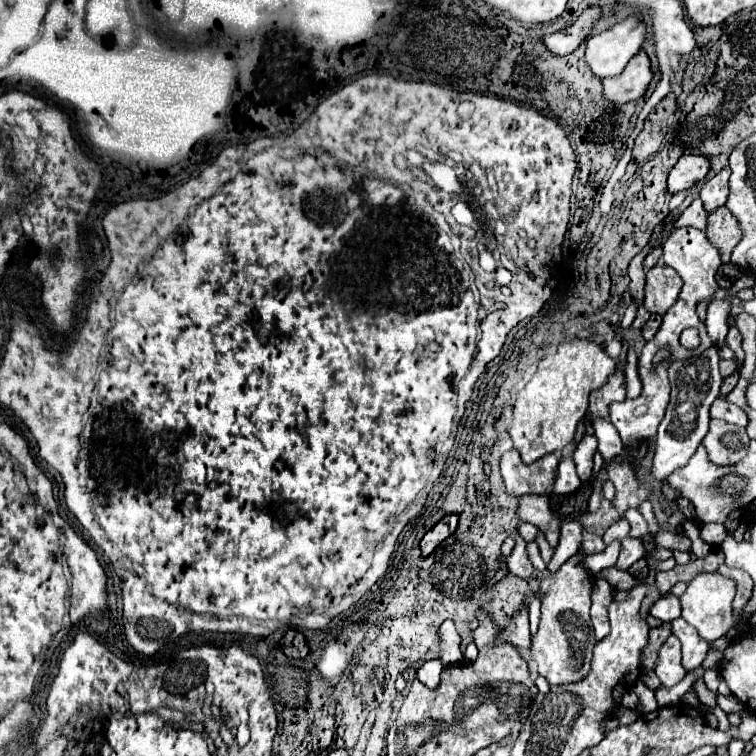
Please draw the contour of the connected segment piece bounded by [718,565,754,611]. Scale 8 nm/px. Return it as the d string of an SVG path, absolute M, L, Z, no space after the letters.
M720 565L720 567L718 567L718 573L724 575L724 577L728 577L728 579L734 579L734 581L736 581L736 597L734 597L732 607L734 607L736 611L740 611L740 609L750 601L750 597L752 597L752 587L754 587L754 583L752 583L750 575L746 575L746 571L742 571L742 569L732 569L732 567L728 567L728 565Z

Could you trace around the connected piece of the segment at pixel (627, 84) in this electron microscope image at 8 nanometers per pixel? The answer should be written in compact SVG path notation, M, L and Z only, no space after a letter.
M638 53L630 59L626 69L618 77L602 79L604 99L612 105L624 105L628 101L634 101L640 95L644 95L650 79L650 59L646 53Z

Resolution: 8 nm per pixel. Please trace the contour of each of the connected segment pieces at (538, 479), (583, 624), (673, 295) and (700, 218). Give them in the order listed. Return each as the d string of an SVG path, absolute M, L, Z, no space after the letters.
M504 453L500 459L500 471L502 471L506 493L514 497L522 497L526 493L544 495L546 491L552 489L556 481L554 473L544 473L548 471L544 461L526 465L520 461L518 453Z
M578 551L574 557L570 557L556 573L546 573L540 581L540 601L542 601L542 615L540 615L540 627L538 633L532 637L532 651L534 651L534 667L538 675L544 675L550 685L568 685L578 683L590 673L590 661L592 661L592 649L596 645L594 629L590 623L590 593L592 593L592 575L584 569L582 561L586 555Z
M658 263L646 273L644 307L650 313L664 315L676 303L680 295L680 287L682 287L680 275L672 267Z
M696 199L690 207L682 211L682 215L674 221L674 229L680 227L696 227L696 229L706 229L706 211L702 207L702 201Z

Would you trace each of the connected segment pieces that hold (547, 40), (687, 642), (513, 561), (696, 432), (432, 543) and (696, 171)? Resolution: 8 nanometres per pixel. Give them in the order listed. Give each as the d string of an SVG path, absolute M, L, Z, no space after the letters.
M592 7L592 9L586 9L574 25L558 31L558 33L552 33L552 35L546 35L544 37L544 45L546 49L552 53L552 55L568 55L572 53L590 33L590 27L592 23L598 19L600 15L600 9L598 7Z
M674 619L672 621L672 633L682 643L682 667L686 671L692 671L692 669L700 667L702 661L706 659L706 653L708 653L710 645L684 619Z
M518 533L514 535L514 539L516 539L516 547L514 547L512 555L508 557L508 569L512 575L516 575L520 579L530 579L534 573L534 567L526 555L526 541Z
M716 347L706 349L702 355L694 359L694 363L680 363L680 367L672 365L672 371L668 371L668 375L672 383L672 395L666 407L666 415L658 427L656 453L652 461L652 479L660 483L666 481L670 473L684 467L690 461L690 457L702 443L704 435L708 433L708 423L710 423L708 411L712 401L720 395L720 385L722 385L722 377L718 373Z
M448 515L442 521L438 521L420 541L422 557L428 557L446 537L450 537L456 531L456 525L458 525L458 515Z
M682 155L668 175L668 193L686 191L708 173L708 159L702 155Z

